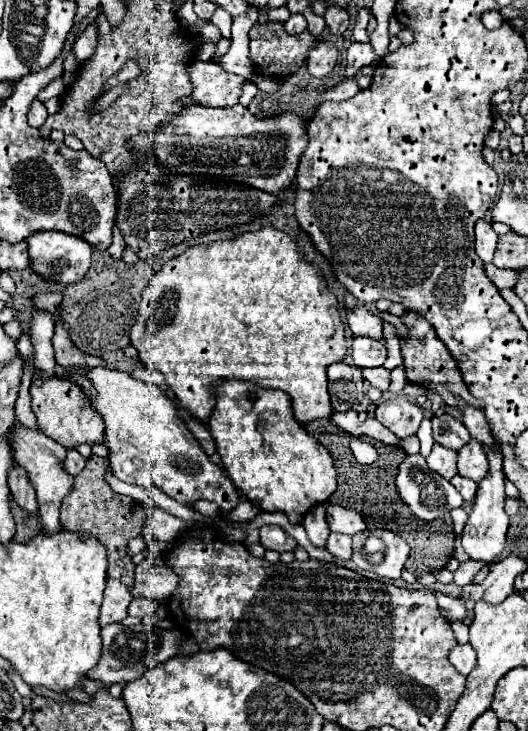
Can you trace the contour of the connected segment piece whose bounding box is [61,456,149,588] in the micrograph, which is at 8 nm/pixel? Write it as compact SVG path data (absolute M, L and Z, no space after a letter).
M91 456L85 464L85 470L75 478L73 492L63 500L61 506L61 526L69 532L77 532L83 536L97 538L107 548L107 576L121 580L125 586L133 588L135 582L135 564L131 560L131 554L127 550L127 542L135 536L141 536L145 530L147 510L143 502L133 500L129 496L117 494L111 490L109 482L105 480L105 474L109 474L109 456L97 458Z

